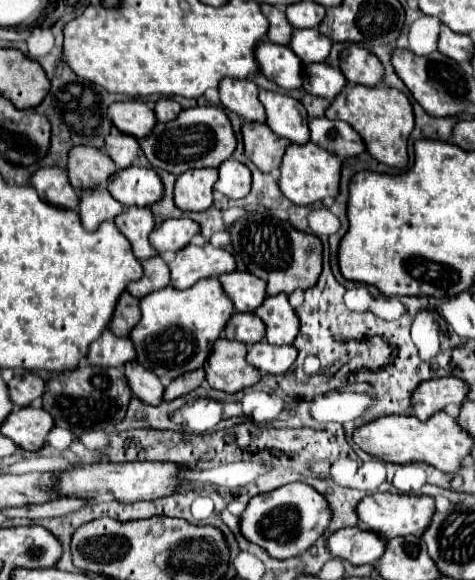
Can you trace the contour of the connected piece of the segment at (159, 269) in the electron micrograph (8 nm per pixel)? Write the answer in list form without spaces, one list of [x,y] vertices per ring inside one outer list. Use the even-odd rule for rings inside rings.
[[[152,257],[148,261],[142,261],[142,267],[144,267],[144,277],[128,285],[128,293],[132,293],[132,297],[142,299],[152,291],[158,291],[170,285],[168,265],[164,263],[162,257]]]

